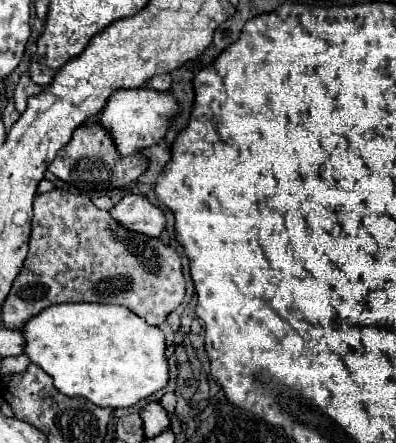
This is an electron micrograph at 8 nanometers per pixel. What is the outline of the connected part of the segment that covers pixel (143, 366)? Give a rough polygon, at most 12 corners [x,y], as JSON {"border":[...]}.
{"border":[[56,304],[26,354],[66,396],[130,408],[168,384],[164,334],[124,306]]}

